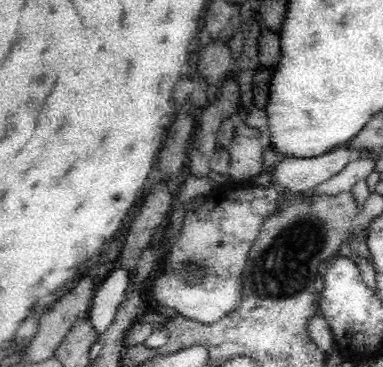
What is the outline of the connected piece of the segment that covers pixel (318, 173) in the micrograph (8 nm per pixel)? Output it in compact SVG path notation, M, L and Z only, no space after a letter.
M346 146L320 158L284 156L284 160L272 170L272 184L280 192L306 192L342 172L350 160L354 160L354 154Z

